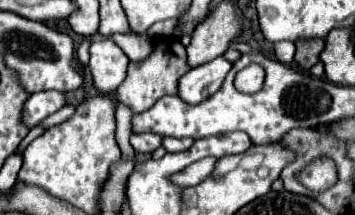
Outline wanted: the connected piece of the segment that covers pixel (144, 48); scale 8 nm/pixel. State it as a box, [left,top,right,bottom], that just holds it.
[112,32,154,62]

